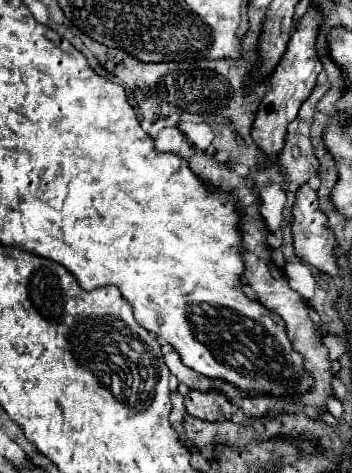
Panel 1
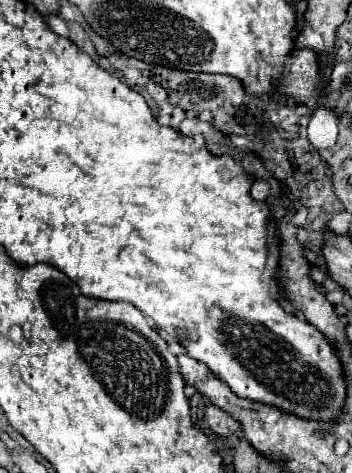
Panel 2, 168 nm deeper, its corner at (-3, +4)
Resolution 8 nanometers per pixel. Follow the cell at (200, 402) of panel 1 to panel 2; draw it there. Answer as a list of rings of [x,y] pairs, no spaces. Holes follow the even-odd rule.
[[[209,404],[205,408],[205,422],[219,436],[233,436],[233,434],[237,434],[241,430],[241,424],[235,418],[231,418],[221,408],[215,408],[213,404]]]

